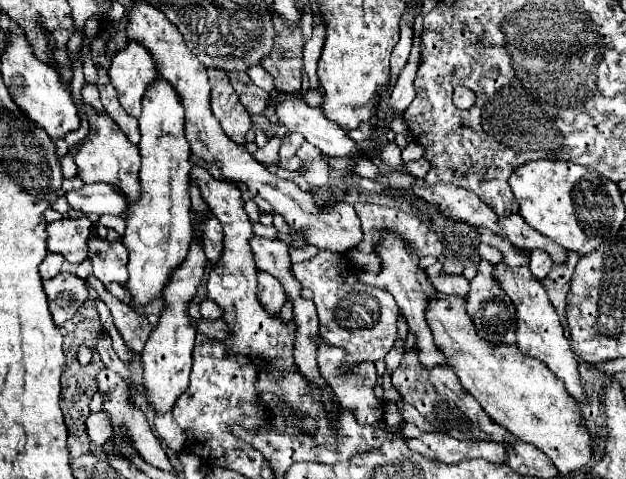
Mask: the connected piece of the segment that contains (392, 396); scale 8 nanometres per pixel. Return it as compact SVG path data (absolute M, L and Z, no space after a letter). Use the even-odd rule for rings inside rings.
M385 372L383 375L383 396L384 400L398 403L401 400L400 394L394 389L391 382L391 375Z

